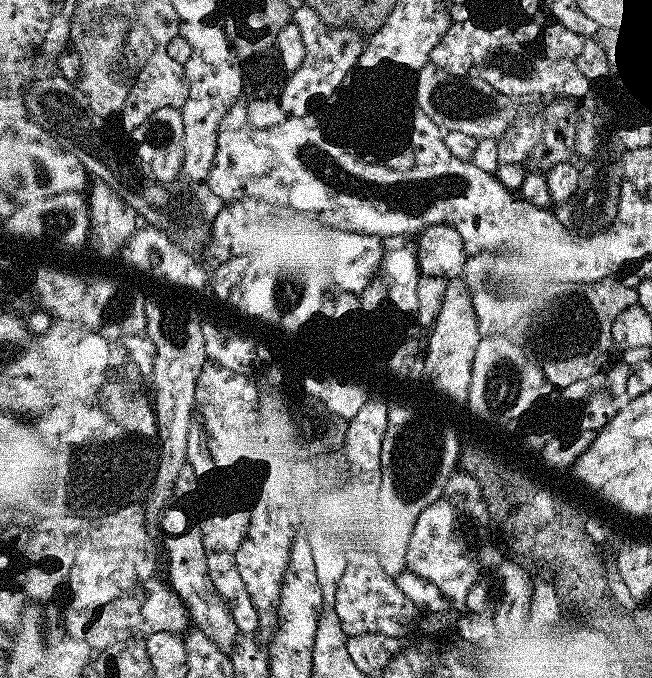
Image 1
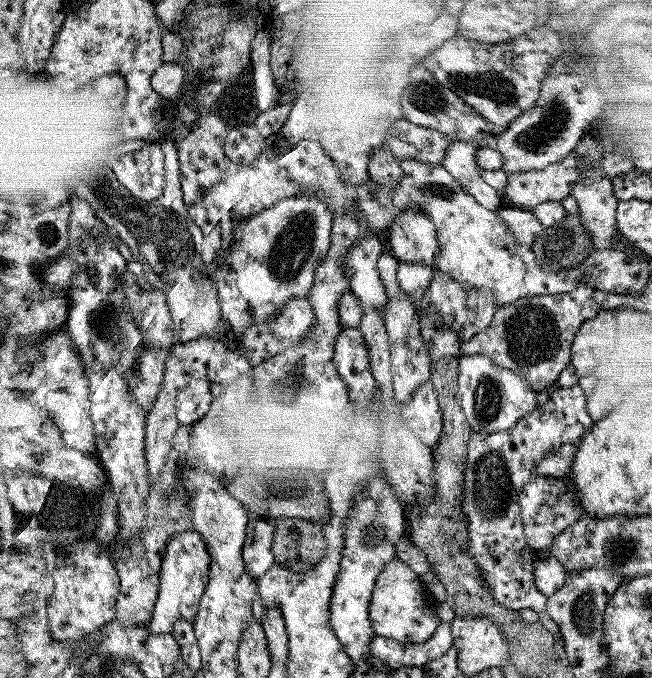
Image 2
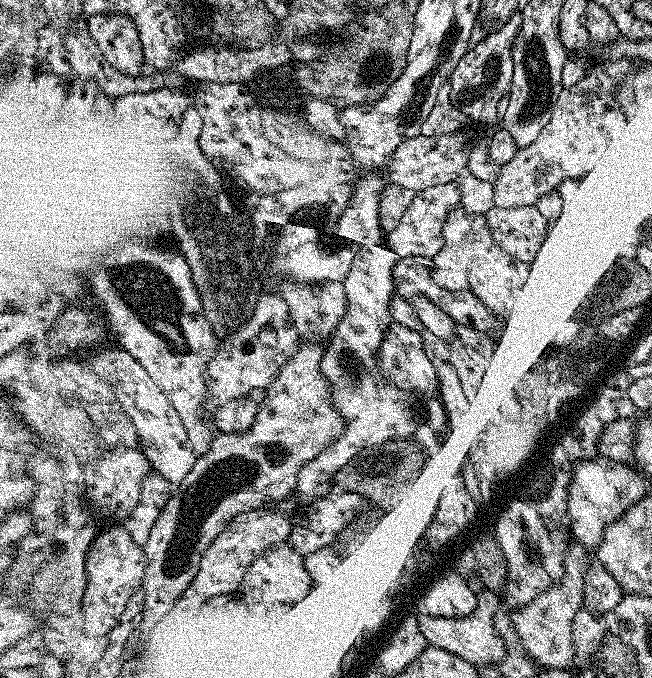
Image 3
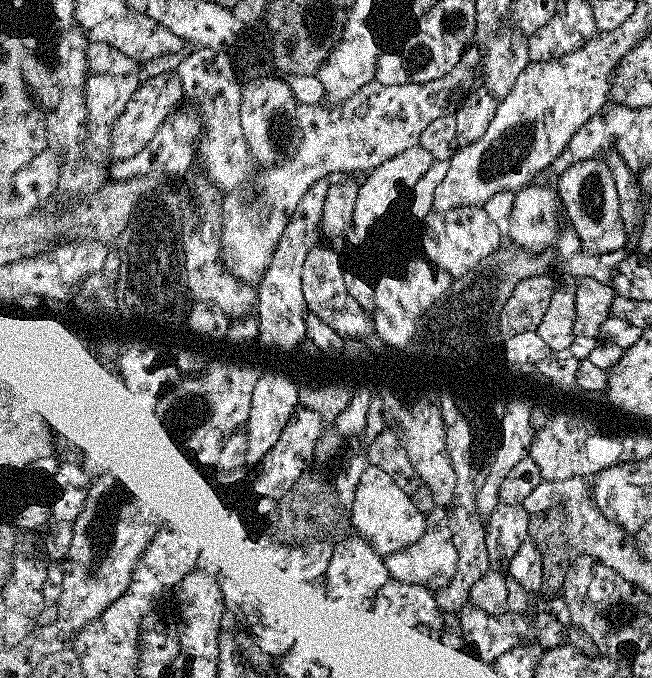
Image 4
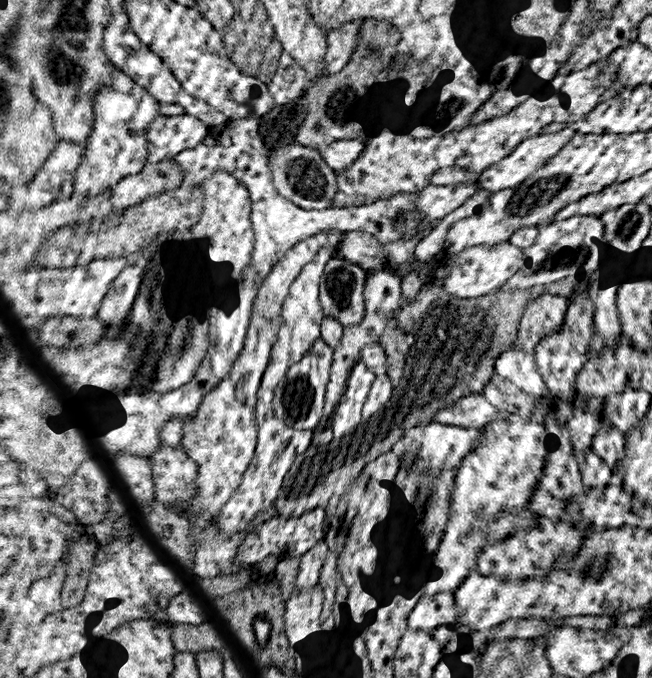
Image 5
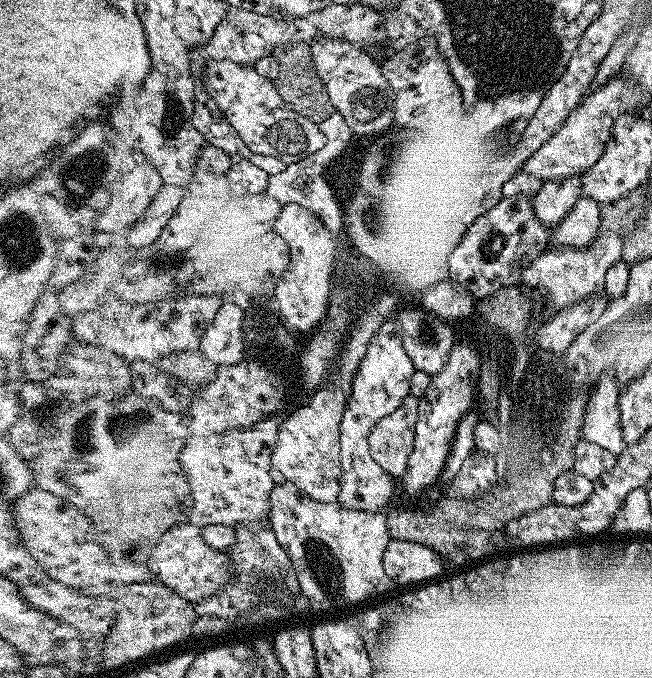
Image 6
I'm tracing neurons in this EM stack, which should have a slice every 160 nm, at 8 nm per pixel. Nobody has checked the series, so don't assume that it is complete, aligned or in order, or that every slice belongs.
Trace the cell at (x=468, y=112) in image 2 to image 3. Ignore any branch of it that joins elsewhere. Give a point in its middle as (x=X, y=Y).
(x=443, y=120)

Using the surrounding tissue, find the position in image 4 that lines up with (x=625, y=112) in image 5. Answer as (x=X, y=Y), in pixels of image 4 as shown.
(x=555, y=34)

